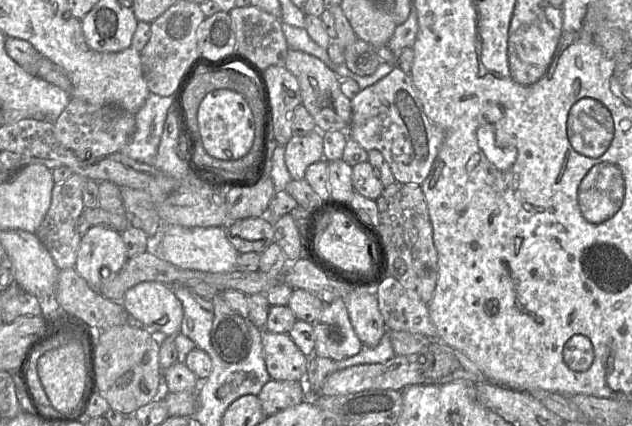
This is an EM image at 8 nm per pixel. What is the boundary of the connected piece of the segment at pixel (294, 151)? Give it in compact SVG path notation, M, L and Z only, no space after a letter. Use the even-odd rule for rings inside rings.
M314 130L305 136L292 136L285 145L285 164L294 180L305 177L306 169L324 159L323 133Z

